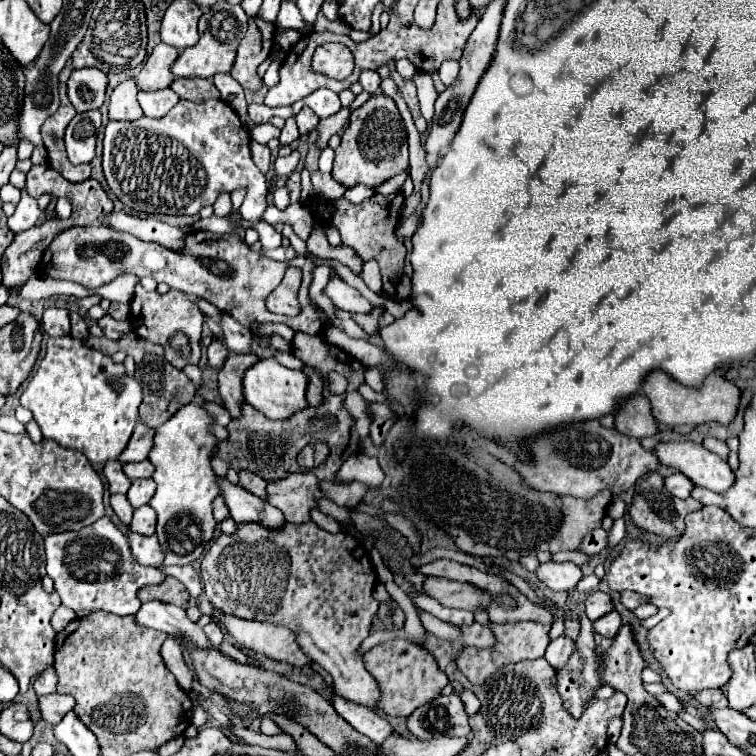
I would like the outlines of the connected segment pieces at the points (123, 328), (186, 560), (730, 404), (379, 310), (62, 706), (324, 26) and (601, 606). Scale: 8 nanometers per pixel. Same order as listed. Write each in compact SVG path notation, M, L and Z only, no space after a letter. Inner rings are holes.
M109 314L103 316L101 320L97 320L97 324L105 332L105 336L111 338L111 340L117 340L117 338L121 338L121 334L125 334L125 332L131 330L131 322L117 322Z
M189 402L179 408L169 422L157 428L155 446L149 452L149 460L155 464L153 480L157 484L157 492L149 504L157 512L157 536L165 552L165 566L191 564L193 560L201 558L213 538L217 522L213 518L211 502L219 494L219 490L215 484L215 472L209 464L215 448L215 436L207 430L209 424L213 424L213 418L203 410L203 406L197 402ZM185 516L189 516L191 522L181 530L181 520ZM185 538L189 538L193 546L183 546L181 542Z
M653 372L645 378L643 392L647 394L647 398L651 402L655 418L667 426L675 426L675 424L699 426L705 422L717 422L717 424L727 426L737 416L737 408L739 408L739 400L741 400L741 390L733 382L723 378L721 374L711 374L705 380L705 386L695 390L695 388L685 388L685 386L677 384L665 372Z
M373 306L373 310L369 312L369 314L365 314L365 316L361 316L361 314L351 314L353 316L353 320L361 326L361 328L377 328L377 320L379 320L379 316L385 312L385 308L383 306Z
M49 694L49 696L41 696L39 698L39 710L41 710L41 718L57 724L69 710L73 710L75 700L73 696L61 696L61 694Z
M319 10L317 20L313 24L313 30L315 32L343 32L343 34L347 34L353 28L349 28L349 24L345 24L345 22L331 22L331 20L327 20L325 14L323 14L323 10Z
M591 592L591 596L585 600L585 614L591 622L595 622L597 618L605 616L607 612L615 610L613 608L613 602L611 602L611 596L605 594L605 592Z

